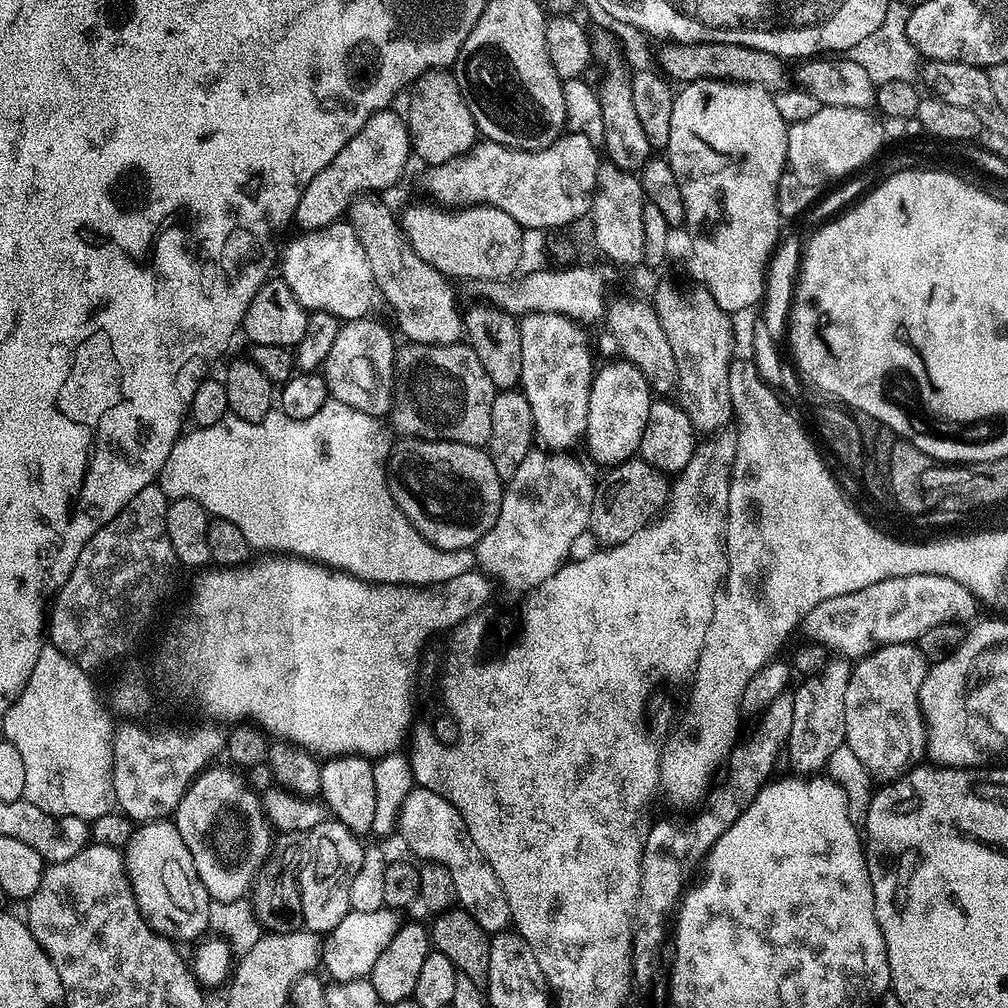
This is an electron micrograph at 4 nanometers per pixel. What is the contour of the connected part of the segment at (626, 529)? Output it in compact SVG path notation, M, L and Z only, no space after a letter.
M633 458L609 467L604 481L596 484L594 506L590 510L588 527L591 535L596 535L601 545L611 546L626 542L633 534L638 534L653 520L657 519L669 506L670 480L646 461Z

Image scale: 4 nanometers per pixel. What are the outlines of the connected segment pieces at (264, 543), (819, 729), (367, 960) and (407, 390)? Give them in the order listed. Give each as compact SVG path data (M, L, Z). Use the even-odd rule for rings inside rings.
M329 398L324 403L322 410L318 410L318 414L314 414L314 418L305 420L291 420L283 416L280 411L273 410L269 412L265 420L251 424L229 414L224 419L214 422L214 426L193 427L192 432L185 431L170 450L170 458L166 458L166 462L162 466L158 483L161 490L167 494L169 501L190 498L201 504L208 511L209 517L232 522L234 526L238 526L238 530L242 530L242 538L246 538L246 542L253 550L260 551L261 548L262 551L268 552L264 554L281 554L307 560L353 576L364 583L378 586L429 588L446 584L452 578L458 578L459 574L473 571L477 567L477 562L475 555L469 549L442 551L441 548L434 547L429 540L422 538L422 534L418 534L418 530L404 517L402 510L394 502L388 489L386 471L388 457L392 455L394 440L388 437L389 429L387 427L384 429L380 424L382 424L381 417L364 414L333 398Z
M829 658L819 672L805 675L791 693L794 704L794 724L790 729L786 749L791 771L796 774L816 774L827 769L830 754L845 747L845 693L853 668L848 658Z
M386 907L378 910L366 910L365 912L348 911L346 918L342 918L342 922L338 922L338 926L334 926L334 930L323 937L323 971L328 971L333 976L331 979L336 982L363 980L371 977L374 962L378 962L378 954L382 954L382 950L386 950L386 946L390 946L390 938L394 938L394 934L400 929L402 920L401 917L396 916L399 915L393 909Z
M466 342L401 347L396 354L391 427L396 427L404 438L462 442L484 448L490 438L490 409L497 391L486 370L482 370L478 354Z

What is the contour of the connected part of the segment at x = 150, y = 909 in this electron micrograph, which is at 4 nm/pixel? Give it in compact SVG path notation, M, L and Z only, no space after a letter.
M171 819L141 823L126 849L126 863L140 912L159 936L173 942L196 942L207 933L204 931L209 931L208 891L202 886L194 858L190 858L190 850L186 850L186 842L182 842L182 834L178 834Z

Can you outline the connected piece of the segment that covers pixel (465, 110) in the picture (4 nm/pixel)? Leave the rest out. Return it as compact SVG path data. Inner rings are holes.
M437 70L422 74L413 82L407 96L406 123L410 148L415 155L417 152L428 166L450 164L466 156L476 147L478 143L476 123L470 114L470 106L466 106L466 98L462 98L462 90L451 71Z

